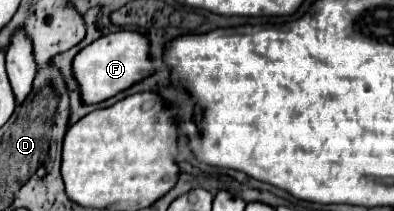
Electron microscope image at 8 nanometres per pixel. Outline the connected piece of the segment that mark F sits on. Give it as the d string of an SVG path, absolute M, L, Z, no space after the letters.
M120 30L86 46L72 62L74 78L80 84L82 100L86 104L98 104L122 90L128 90L136 82L152 76L158 70L158 64L152 60L150 40L136 30Z

